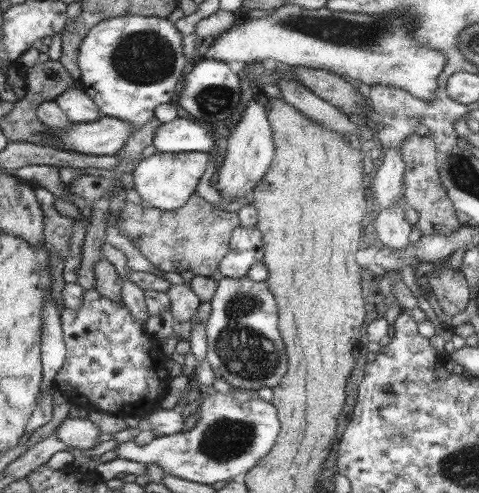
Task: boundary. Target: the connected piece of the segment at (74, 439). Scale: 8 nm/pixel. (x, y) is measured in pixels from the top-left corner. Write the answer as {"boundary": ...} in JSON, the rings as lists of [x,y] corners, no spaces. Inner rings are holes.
{"boundary":[[[83,413],[75,419],[67,415],[55,430],[58,441],[81,452],[100,442],[100,431]]]}

